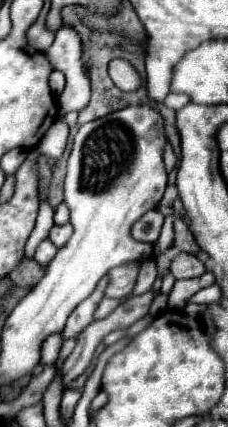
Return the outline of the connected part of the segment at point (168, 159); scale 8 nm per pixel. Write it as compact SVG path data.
M169 142L165 144L165 150L163 152L163 161L167 173L170 173L172 170L174 170L179 162Z

